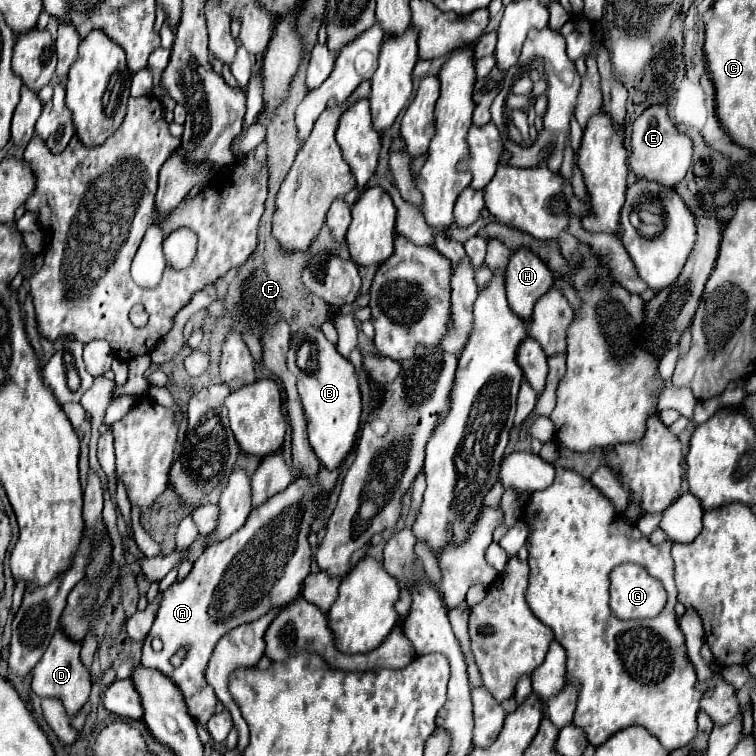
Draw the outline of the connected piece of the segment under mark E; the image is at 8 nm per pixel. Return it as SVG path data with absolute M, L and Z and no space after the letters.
M652 105L634 121L630 147L632 151L630 151L628 161L636 177L658 181L664 187L674 187L676 183L680 183L688 167L692 165L692 141L686 135L676 131L664 105Z

